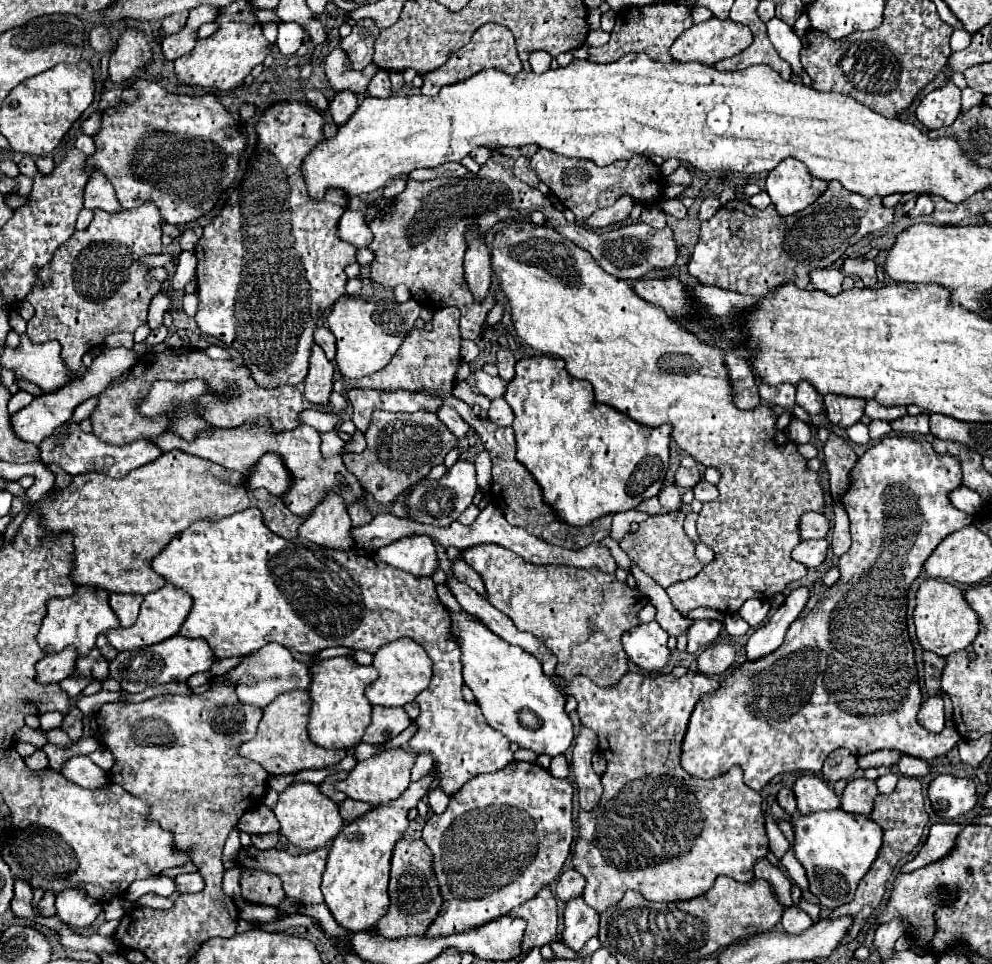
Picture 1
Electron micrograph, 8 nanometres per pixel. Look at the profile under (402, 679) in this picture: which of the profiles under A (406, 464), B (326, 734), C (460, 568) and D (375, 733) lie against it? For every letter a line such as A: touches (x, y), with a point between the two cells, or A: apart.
A: apart
B: touches (370, 684)
C: apart
D: touches (388, 706)

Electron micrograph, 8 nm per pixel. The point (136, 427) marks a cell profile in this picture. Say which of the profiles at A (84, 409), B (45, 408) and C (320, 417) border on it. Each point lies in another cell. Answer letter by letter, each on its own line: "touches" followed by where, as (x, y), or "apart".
A: touches (96, 406)
B: touches (103, 390)
C: touches (300, 413)

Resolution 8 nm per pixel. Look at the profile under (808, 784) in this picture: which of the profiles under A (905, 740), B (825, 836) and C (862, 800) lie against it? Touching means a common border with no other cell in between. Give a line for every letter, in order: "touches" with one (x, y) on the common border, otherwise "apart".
A: touches (810, 773)
B: touches (817, 810)
C: touches (840, 802)

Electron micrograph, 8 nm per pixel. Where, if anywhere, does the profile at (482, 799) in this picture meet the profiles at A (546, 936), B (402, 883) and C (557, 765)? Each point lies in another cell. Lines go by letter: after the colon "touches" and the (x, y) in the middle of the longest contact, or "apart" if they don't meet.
A: touches (528, 900)
B: touches (436, 880)
C: touches (557, 776)

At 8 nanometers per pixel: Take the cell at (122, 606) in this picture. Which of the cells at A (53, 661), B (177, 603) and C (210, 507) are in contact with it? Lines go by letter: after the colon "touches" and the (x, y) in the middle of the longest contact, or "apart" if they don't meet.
A: apart
B: touches (137, 618)
C: touches (127, 593)

